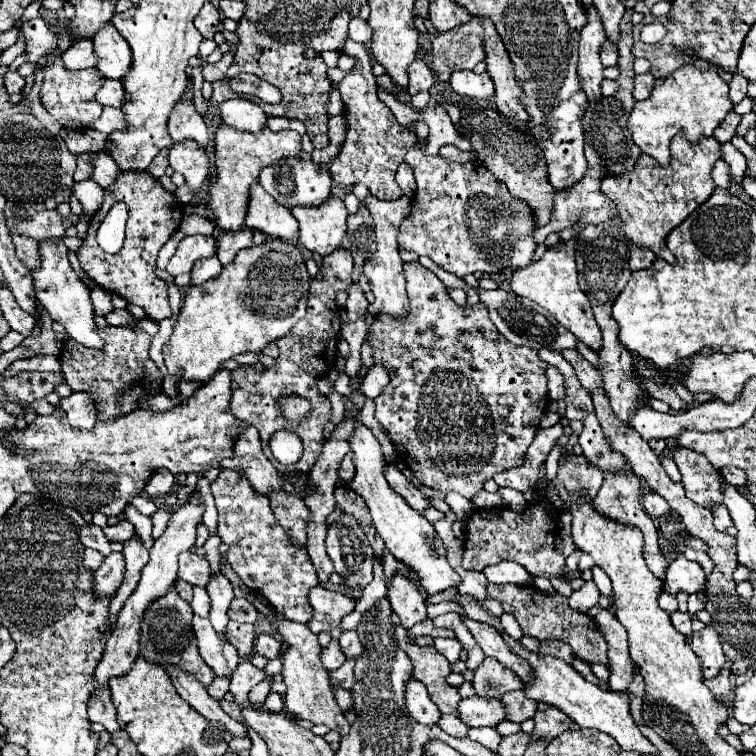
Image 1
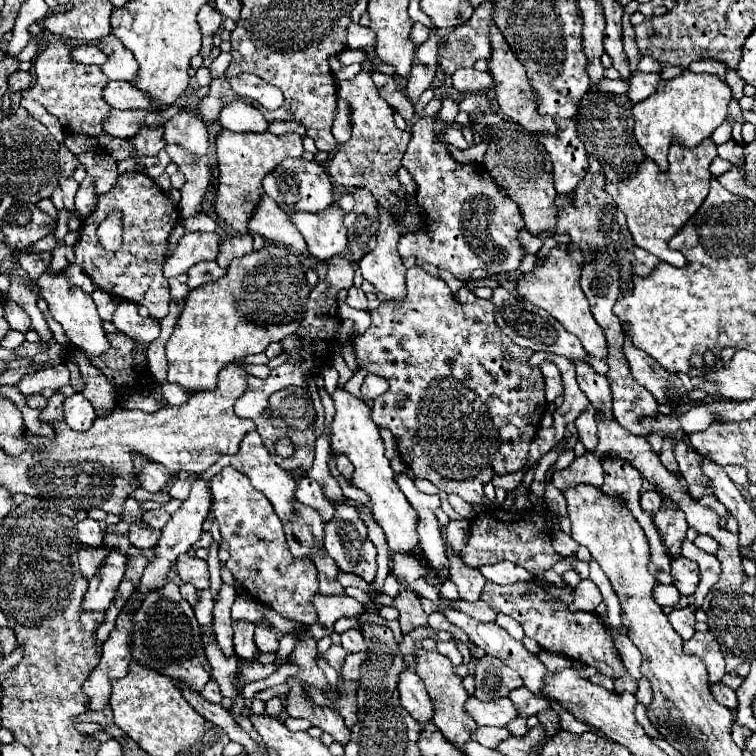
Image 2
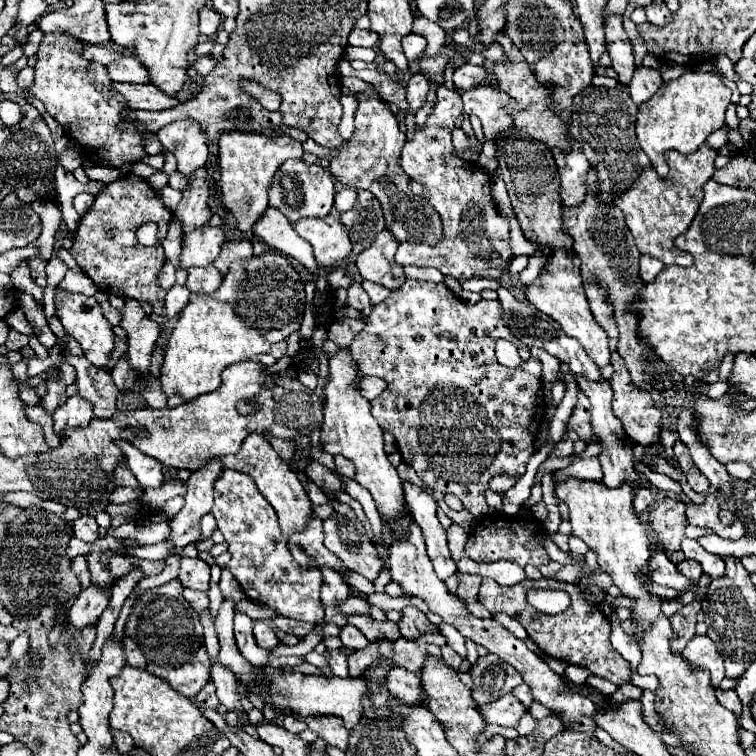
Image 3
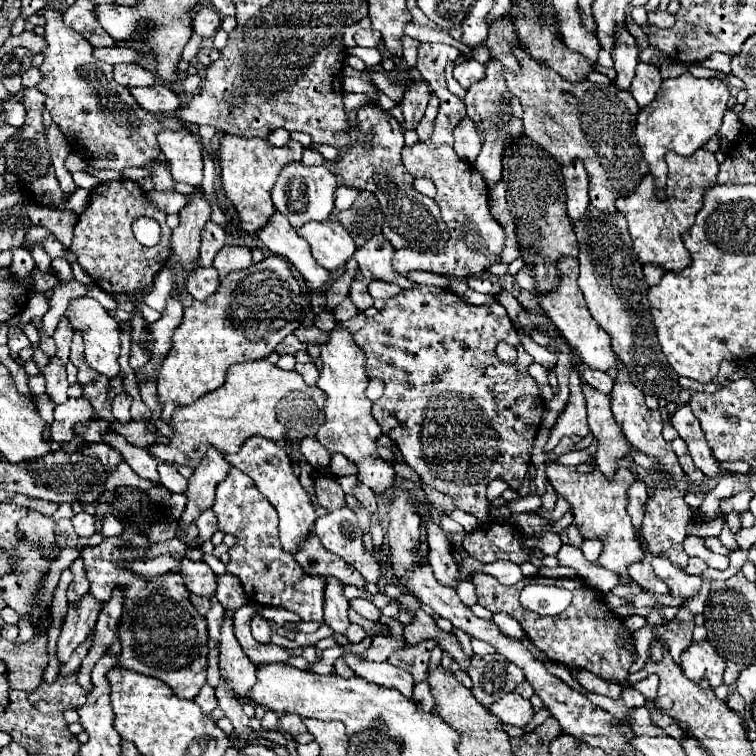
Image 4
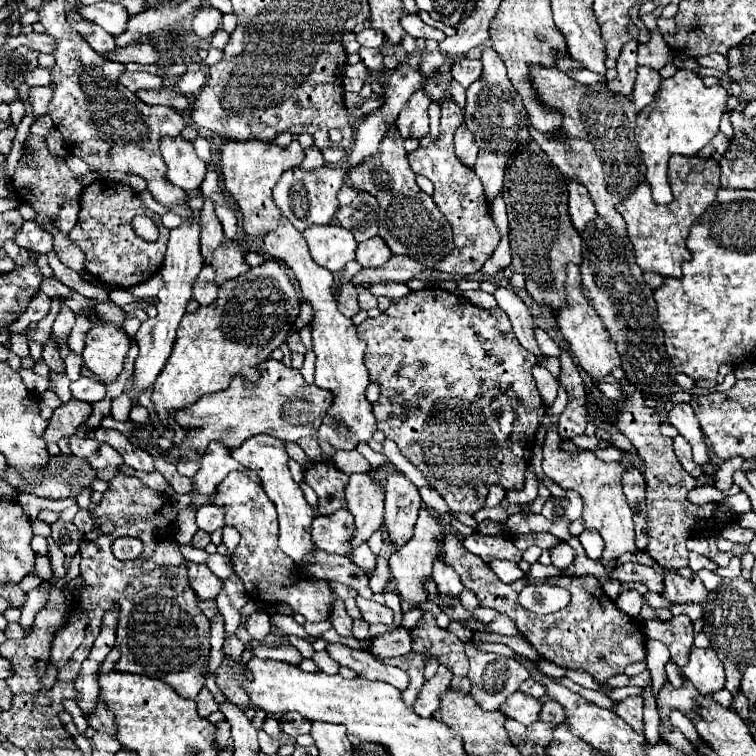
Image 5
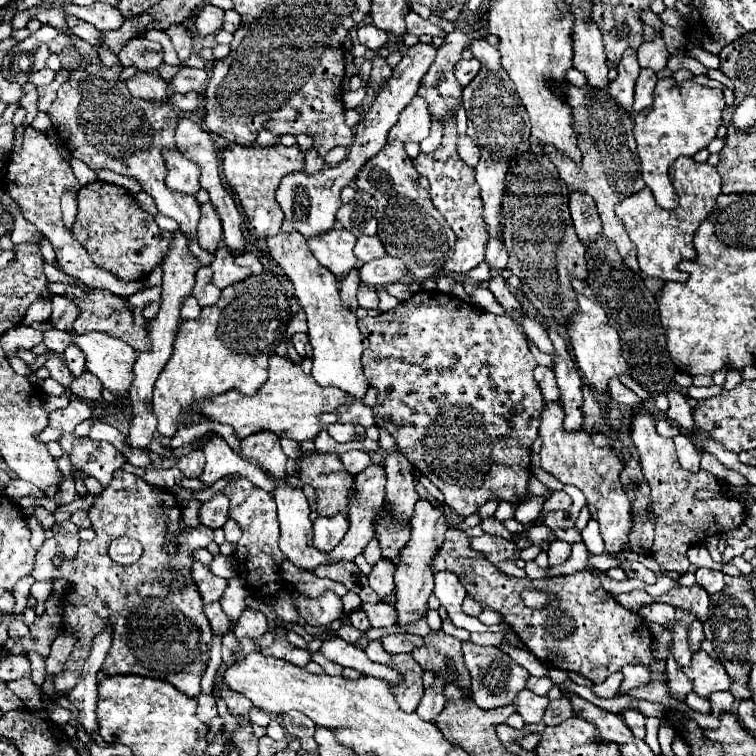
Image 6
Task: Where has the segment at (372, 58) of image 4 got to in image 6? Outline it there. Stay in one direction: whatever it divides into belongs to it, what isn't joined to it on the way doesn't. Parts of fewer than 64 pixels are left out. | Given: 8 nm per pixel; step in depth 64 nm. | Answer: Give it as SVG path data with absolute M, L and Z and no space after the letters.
M368 50L368 52L364 54L364 60L370 60L370 62L372 62L372 78L370 78L370 82L372 82L374 94L378 94L380 88L382 88L382 82L386 82L386 80L392 76L392 68L390 68L390 66L386 64L386 60L384 60L380 54L376 54L374 50Z

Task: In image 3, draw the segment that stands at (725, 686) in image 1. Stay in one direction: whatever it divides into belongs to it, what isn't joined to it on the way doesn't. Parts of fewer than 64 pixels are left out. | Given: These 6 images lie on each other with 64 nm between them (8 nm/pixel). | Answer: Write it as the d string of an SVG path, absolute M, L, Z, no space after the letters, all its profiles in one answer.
M716 688L716 698L718 698L718 702L720 702L724 708L728 708L730 712L734 712L736 716L740 714L742 704L740 704L740 698L736 696L734 690L720 690L720 688Z

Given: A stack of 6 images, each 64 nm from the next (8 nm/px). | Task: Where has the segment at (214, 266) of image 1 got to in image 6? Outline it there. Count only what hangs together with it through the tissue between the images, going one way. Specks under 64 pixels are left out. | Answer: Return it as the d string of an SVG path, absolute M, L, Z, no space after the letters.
M200 268L196 274L196 286L194 286L194 298L200 306L212 306L220 298L220 290L212 284L212 270Z

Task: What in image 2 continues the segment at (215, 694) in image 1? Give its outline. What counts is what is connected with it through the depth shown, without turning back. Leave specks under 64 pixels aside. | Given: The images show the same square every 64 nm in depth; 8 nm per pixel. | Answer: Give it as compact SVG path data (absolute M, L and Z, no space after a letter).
M210 680L206 684L206 688L202 690L202 696L208 700L208 702L214 702L214 704L220 704L222 702L222 696L220 696L220 688L216 684L216 680Z

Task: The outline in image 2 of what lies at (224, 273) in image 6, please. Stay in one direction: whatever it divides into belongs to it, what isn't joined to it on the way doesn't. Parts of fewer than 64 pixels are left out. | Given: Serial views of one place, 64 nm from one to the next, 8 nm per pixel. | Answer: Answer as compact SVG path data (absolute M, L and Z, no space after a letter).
M240 234L240 236L226 236L220 242L220 252L218 252L218 266L220 268L228 268L228 264L236 258L236 256L244 256L252 252L252 234Z

